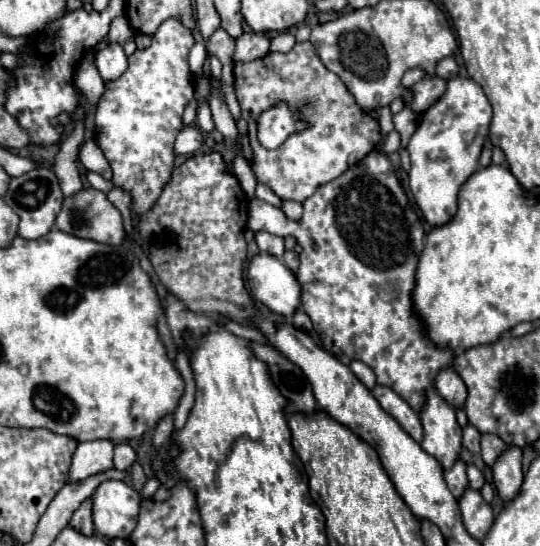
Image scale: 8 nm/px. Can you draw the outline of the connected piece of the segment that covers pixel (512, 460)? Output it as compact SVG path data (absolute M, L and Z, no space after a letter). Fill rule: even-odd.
M511 445L507 447L493 465L493 479L501 499L511 499L515 491L519 491L519 483L523 483L521 471L521 449Z

